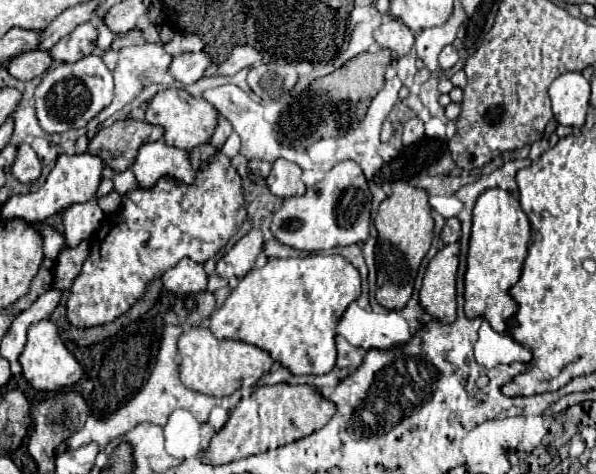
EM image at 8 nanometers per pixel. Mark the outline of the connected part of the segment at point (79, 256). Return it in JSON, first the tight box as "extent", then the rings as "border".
{"extent":[55,241,89,289],"border":[[[81,241],[79,247],[63,247],[55,261],[55,289],[71,289],[75,277],[81,273],[85,259],[89,257],[89,243]]]}

